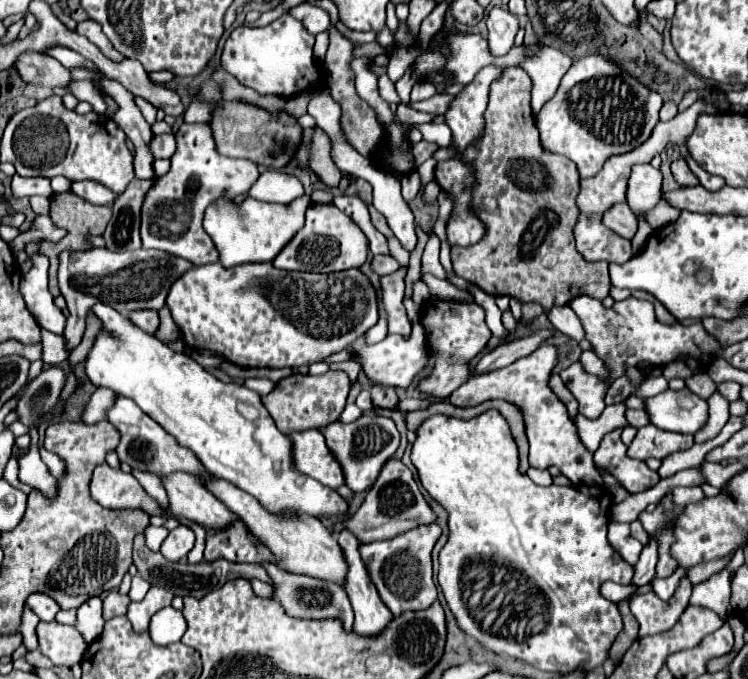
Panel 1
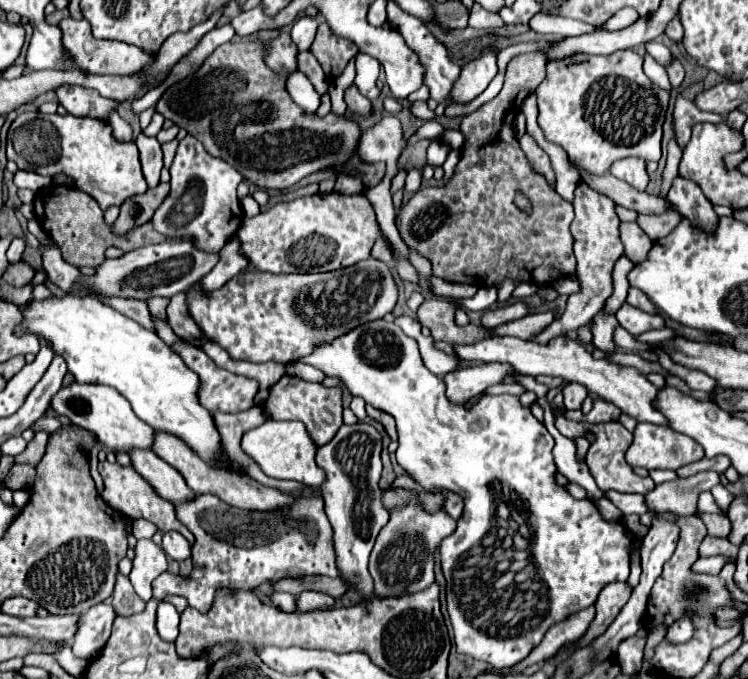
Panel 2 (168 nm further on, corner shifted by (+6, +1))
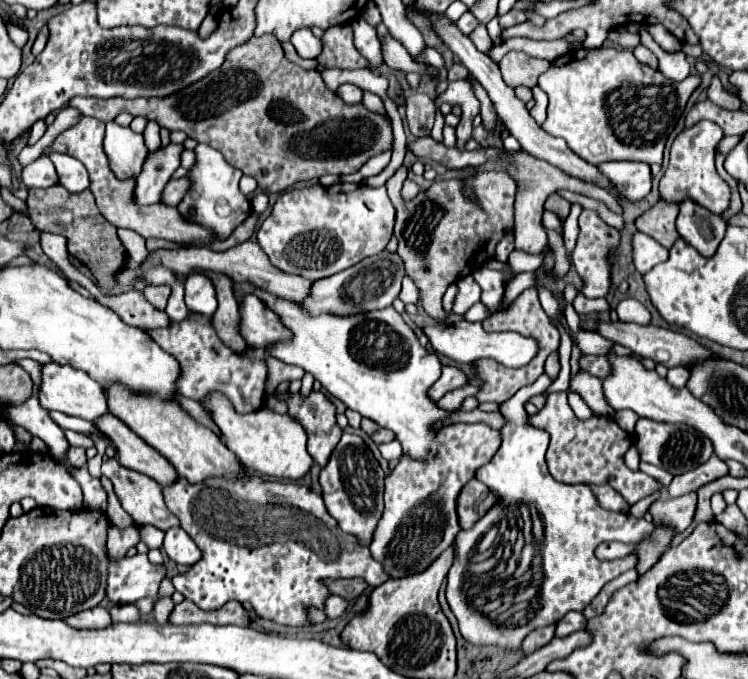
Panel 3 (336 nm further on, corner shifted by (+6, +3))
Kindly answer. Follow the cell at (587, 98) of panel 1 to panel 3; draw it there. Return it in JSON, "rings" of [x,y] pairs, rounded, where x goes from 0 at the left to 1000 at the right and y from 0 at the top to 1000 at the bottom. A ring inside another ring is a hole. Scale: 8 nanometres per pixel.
{"rings":[[[803,68],[798,74],[774,71],[742,88],[737,100],[721,112],[721,130],[734,141],[726,191],[753,203],[758,215],[787,242],[811,236],[884,242],[892,200],[934,124],[934,109],[918,112],[910,121],[889,115],[881,103],[852,91],[846,74],[825,74],[820,68]]]}

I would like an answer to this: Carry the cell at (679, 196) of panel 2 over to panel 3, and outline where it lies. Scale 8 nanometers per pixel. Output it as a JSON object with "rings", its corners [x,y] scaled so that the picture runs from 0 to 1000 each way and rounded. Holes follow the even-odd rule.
{"rings":[[[924,295],[910,297],[905,318],[905,342],[937,377],[951,380],[956,374],[959,362],[969,351],[969,339],[972,330],[964,318],[951,315],[948,309],[937,306]]]}

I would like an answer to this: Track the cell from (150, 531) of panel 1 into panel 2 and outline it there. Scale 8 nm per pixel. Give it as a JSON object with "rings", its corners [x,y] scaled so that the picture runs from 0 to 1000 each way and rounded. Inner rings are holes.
{"rings":[[[186,795],[180,804],[180,822],[178,822],[178,839],[172,845],[172,854],[183,872],[186,881],[194,887],[202,881],[202,857],[223,839],[223,819],[215,804],[210,804],[205,795]]]}

